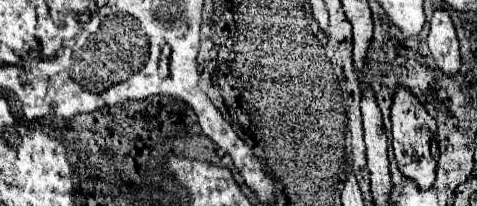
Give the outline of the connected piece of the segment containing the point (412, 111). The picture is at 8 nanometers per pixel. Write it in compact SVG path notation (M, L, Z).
M406 86L396 88L392 102L392 148L400 172L420 184L420 188L430 188L434 184L434 170L438 162L438 148L430 142L430 132L434 130L436 120L424 110L416 96L412 96L412 90Z

